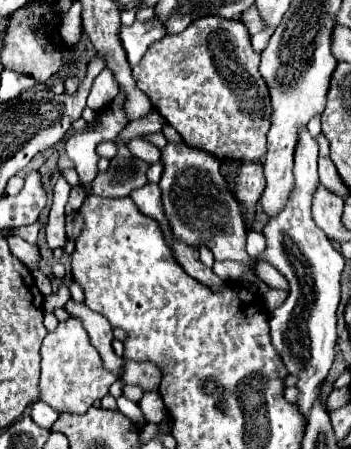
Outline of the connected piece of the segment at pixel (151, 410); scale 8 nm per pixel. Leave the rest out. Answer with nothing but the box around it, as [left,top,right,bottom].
[139,390,167,424]

